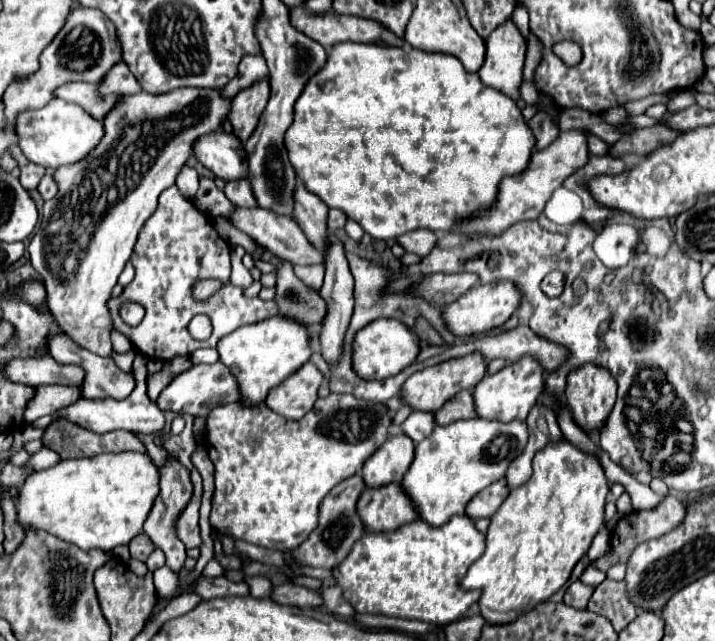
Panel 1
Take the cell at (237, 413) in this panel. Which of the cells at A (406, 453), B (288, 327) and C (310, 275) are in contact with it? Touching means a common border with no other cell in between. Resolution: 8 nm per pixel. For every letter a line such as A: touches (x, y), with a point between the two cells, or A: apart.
A: touches (374, 450)
B: touches (249, 405)
C: apart

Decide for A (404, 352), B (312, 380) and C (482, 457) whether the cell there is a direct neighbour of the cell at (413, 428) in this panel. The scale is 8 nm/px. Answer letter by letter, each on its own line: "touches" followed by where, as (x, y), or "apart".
A: apart
B: apart
C: touches (427, 437)

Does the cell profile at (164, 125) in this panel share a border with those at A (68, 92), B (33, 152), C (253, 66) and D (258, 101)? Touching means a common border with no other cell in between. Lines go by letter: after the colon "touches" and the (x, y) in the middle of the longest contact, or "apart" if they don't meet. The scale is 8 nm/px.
A: touches (112, 108)
B: touches (90, 152)
C: touches (223, 97)
D: touches (229, 109)

